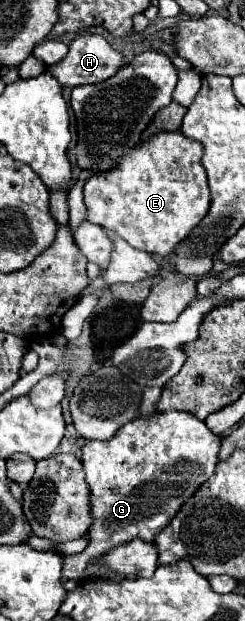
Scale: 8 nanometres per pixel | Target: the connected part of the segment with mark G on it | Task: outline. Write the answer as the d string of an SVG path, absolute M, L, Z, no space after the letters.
M166 411L154 413L152 417L138 417L126 423L116 435L108 441L88 441L82 449L82 465L86 473L86 483L90 489L90 511L92 525L88 529L88 547L72 557L64 559L62 577L78 581L84 567L108 551L130 543L132 539L142 539L150 543L154 535L176 515L182 503L214 473L218 463L222 437L212 433L204 421L192 413L184 411Z

